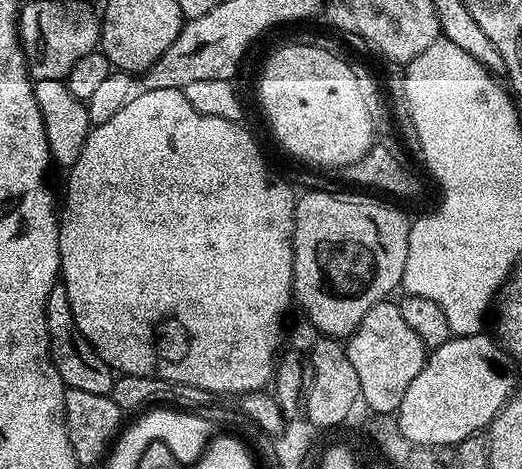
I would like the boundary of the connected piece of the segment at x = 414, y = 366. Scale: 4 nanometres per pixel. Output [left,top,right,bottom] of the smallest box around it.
[347,299,427,414]

